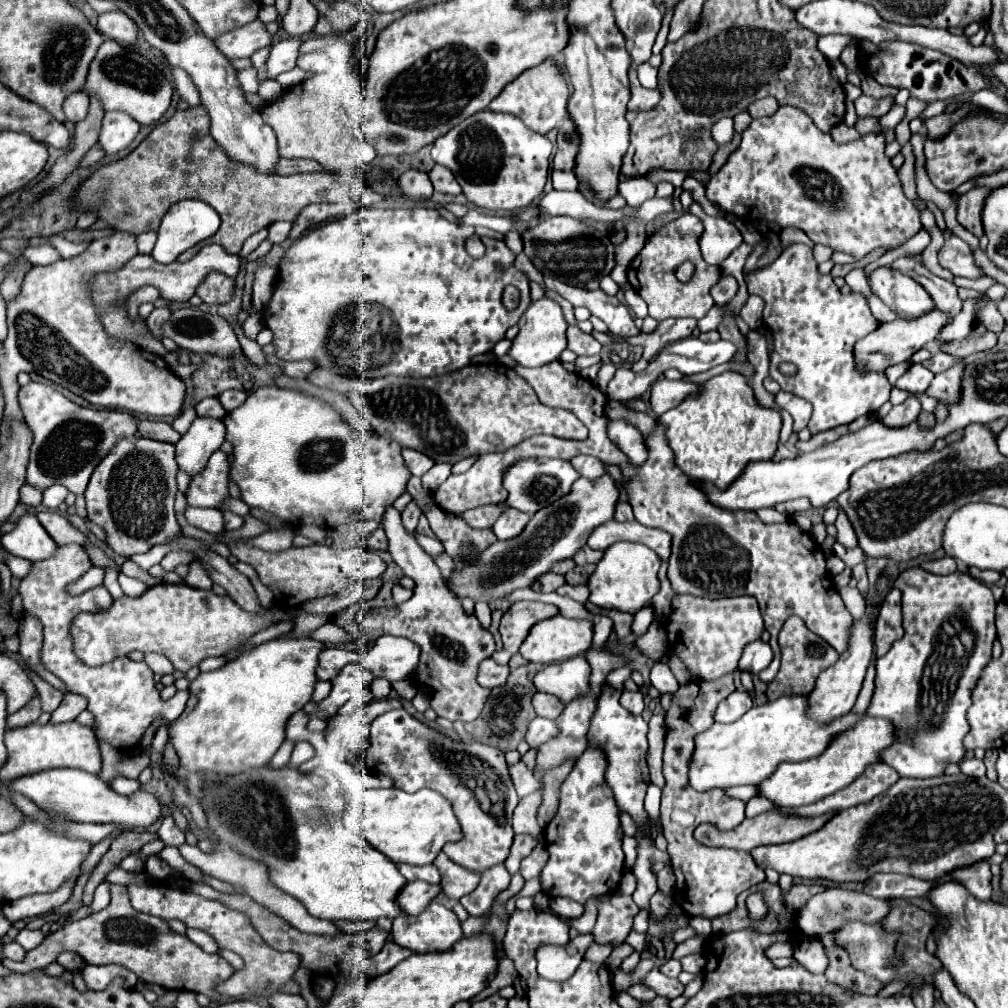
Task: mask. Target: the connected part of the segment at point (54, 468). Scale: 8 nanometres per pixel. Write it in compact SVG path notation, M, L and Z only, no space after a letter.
M28 382L18 390L20 410L28 424L34 442L30 446L30 462L26 470L26 482L44 490L52 484L62 484L74 494L82 494L92 470L108 454L108 448L120 436L134 436L140 418L120 410L96 410L82 408L56 392L52 386L40 382Z

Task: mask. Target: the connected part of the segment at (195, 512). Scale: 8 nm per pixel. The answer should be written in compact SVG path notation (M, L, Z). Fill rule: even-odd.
M186 506L186 512L184 512L186 520L190 526L194 528L200 528L204 532L210 532L210 534L218 534L224 530L224 516L220 510L216 508L196 508L196 506Z

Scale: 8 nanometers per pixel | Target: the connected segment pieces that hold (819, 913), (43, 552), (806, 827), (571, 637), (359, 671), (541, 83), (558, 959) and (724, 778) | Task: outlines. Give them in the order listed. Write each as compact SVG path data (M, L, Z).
M828 886L824 892L812 896L808 900L808 904L798 912L796 924L800 928L800 932L804 932L806 936L822 936L828 934L832 930L836 930L840 924L844 924L844 920L864 920L864 922L878 922L884 916L888 916L888 912L892 910L888 900L880 900L874 896L866 896L864 892L856 892L856 890L848 890L844 886Z
M28 512L18 518L12 532L2 536L2 546L14 556L36 562L36 560L44 560L52 556L56 542L46 534L36 514Z
M776 808L772 812L764 812L756 818L750 818L750 820L744 820L738 828L734 830L728 830L728 832L722 832L718 828L714 828L712 824L700 824L696 830L694 830L694 838L696 842L708 846L708 848L732 848L732 850L742 850L742 852L750 852L752 848L758 848L758 846L764 846L764 844L780 844L780 842L792 842L792 840L798 840L810 832L816 832L820 826L826 824L826 820L832 816L832 812L828 816L820 816L816 820L800 820L798 816L780 816L776 812Z
M556 614L532 626L532 632L520 646L520 654L538 664L552 664L576 654L584 654L592 642L592 620L574 620Z
M360 662L348 664L342 668L342 672L332 680L332 692L328 698L324 698L320 706L320 716L330 718L336 714L336 710L350 698L354 690L368 688L370 682L374 680L374 674L366 668L362 668Z
M546 58L542 64L528 68L522 72L520 78L510 82L492 102L488 108L496 112L512 112L524 120L534 132L548 134L552 128L558 126L562 118L566 118L566 102L568 102L570 90L564 78L564 72L560 70L560 64L556 58Z
M578 934L566 946L540 944L534 952L534 958L538 962L538 974L554 982L568 980L576 972L576 966L580 964L580 958L584 956L592 940L594 940L592 934Z
M782 696L780 700L766 702L762 706L752 706L740 720L732 724L712 724L708 730L700 732L694 738L694 754L688 764L688 780L690 786L698 792L706 792L712 788L728 788L728 786L742 786L742 784L758 784L758 780L764 780L764 776L770 776L776 770L776 764L780 762L800 762L818 756L824 752L828 742L842 732L844 728L850 728L858 718L856 714L846 714L840 720L834 720L830 724L816 724L814 720L806 718L806 696Z

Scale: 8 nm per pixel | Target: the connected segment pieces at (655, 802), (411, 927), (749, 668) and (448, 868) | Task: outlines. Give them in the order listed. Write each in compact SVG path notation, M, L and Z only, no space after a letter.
M650 783L644 799L644 808L648 816L654 818L656 821L656 829L658 833L663 833L663 828L657 821L660 816L661 794L662 789L655 784Z
M432 902L420 916L404 916L394 920L394 942L416 954L446 952L464 934L458 916L438 902Z
M754 640L744 646L744 652L738 662L738 670L746 670L750 674L760 674L772 662L772 648L762 640Z
M440 852L436 856L434 864L438 866L438 870L442 874L442 888L448 898L460 900L462 896L470 894L480 882L478 872L470 872L468 868L452 862L448 856L444 856L444 852Z

